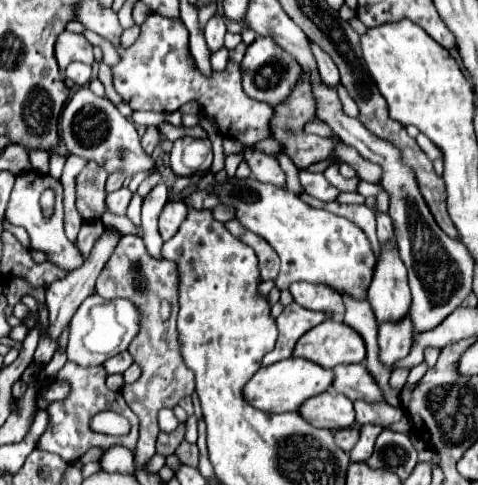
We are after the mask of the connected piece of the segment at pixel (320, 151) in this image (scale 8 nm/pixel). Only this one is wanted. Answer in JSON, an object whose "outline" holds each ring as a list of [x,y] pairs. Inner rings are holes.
{"outline":[[[303,73],[301,75],[301,81],[297,83],[297,89],[293,89],[289,101],[285,101],[285,105],[279,105],[275,109],[275,117],[273,117],[273,139],[281,141],[285,145],[285,153],[293,159],[293,163],[301,169],[301,167],[307,167],[311,163],[317,163],[321,159],[327,159],[333,149],[341,143],[339,139],[337,141],[327,141],[323,137],[317,137],[317,135],[307,135],[303,131],[303,125],[307,121],[311,121],[315,117],[315,101],[313,101],[313,95],[311,95],[311,85],[309,85],[309,75]]]}

